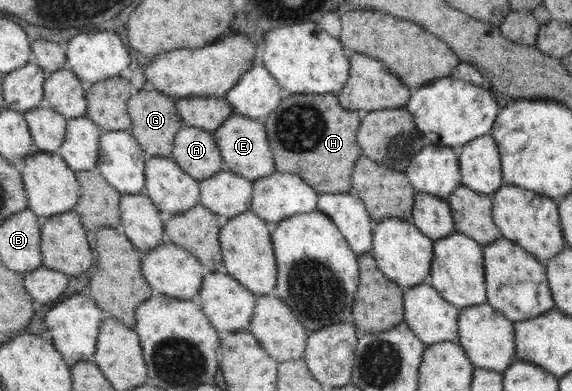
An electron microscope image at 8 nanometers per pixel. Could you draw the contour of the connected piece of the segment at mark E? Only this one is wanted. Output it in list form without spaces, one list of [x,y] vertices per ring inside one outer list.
[[[235,113],[225,120],[225,123],[214,132],[214,135],[221,149],[222,158],[226,162],[226,169],[238,173],[248,180],[261,179],[276,172],[277,165],[274,160],[273,147],[260,120],[256,122],[256,120],[246,118],[245,115]]]

